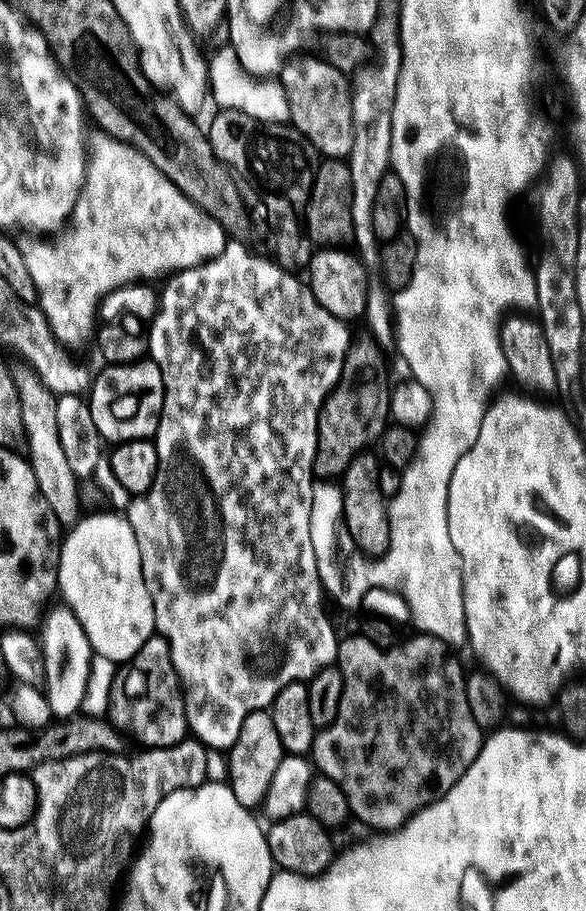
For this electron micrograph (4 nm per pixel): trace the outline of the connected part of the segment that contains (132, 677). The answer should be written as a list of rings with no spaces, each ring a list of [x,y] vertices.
[[[160,634],[152,635],[125,668],[128,669],[118,673],[112,684],[107,719],[121,733],[129,732],[141,740],[141,745],[151,748],[165,748],[185,740],[189,735],[186,693],[176,673],[168,640]]]

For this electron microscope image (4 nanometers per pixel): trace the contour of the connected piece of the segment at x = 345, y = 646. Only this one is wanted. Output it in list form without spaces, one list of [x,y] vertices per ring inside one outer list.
[[[412,634],[401,639],[404,640],[401,644],[383,648],[372,641],[375,639],[371,635],[355,635],[345,640],[343,637],[336,649],[335,663],[344,676],[344,694],[336,717],[317,731],[310,760],[338,782],[355,819],[357,816],[374,830],[384,830],[401,819],[400,808],[405,808],[408,814],[417,812],[434,794],[445,792],[462,778],[470,762],[478,758],[482,729],[471,713],[465,688],[466,672],[448,653],[451,651],[444,641],[436,636]]]

